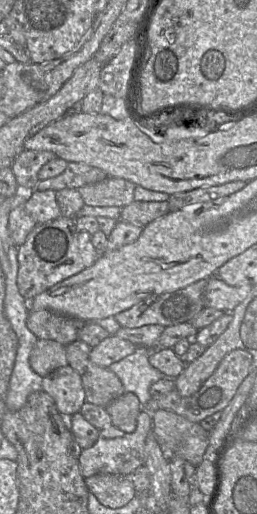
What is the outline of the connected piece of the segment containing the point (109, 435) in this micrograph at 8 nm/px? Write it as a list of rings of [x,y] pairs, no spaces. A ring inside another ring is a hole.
[[[141,410],[137,417],[136,429],[132,433],[125,433],[113,425],[100,430],[95,444],[83,449],[78,462],[84,478],[95,474],[129,475],[145,462],[145,442],[152,430],[152,414]]]

